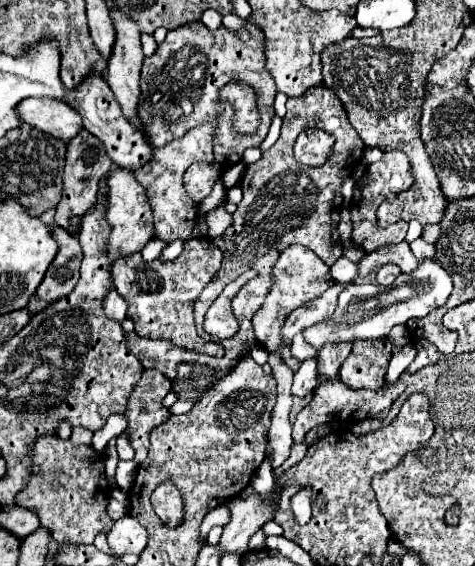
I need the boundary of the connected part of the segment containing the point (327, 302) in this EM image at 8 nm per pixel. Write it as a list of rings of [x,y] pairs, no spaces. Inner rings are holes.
[[[334,283],[330,285],[324,295],[320,295],[318,299],[312,299],[310,303],[304,303],[302,307],[294,309],[288,317],[286,317],[286,323],[282,325],[282,331],[280,331],[280,341],[282,341],[282,347],[288,345],[292,341],[292,337],[304,329],[304,327],[310,327],[322,319],[328,319],[332,313],[334,313],[334,307],[336,307],[336,297],[340,295],[340,291],[350,285],[350,283]]]

